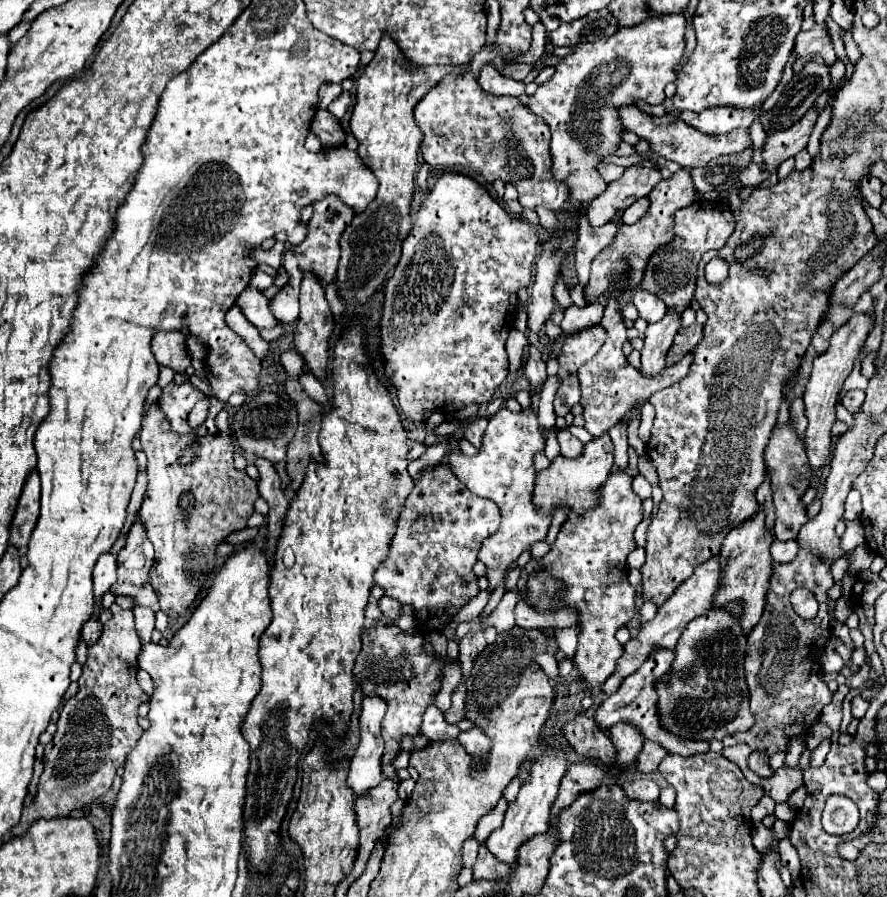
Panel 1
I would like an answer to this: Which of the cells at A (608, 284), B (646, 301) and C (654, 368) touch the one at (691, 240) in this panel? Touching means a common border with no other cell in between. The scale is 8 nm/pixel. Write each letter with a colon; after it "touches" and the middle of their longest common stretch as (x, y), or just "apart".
A: touches (667, 243)
B: touches (655, 294)
C: touches (675, 309)

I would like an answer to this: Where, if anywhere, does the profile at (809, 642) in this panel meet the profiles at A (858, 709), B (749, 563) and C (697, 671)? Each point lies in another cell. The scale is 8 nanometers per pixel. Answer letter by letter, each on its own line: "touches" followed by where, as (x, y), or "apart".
A: apart
B: touches (766, 597)
C: touches (747, 685)

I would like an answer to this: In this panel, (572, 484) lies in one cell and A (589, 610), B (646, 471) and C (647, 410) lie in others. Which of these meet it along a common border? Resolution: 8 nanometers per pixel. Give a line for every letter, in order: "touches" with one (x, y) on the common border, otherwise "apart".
A: touches (596, 498)
B: apart
C: apart

